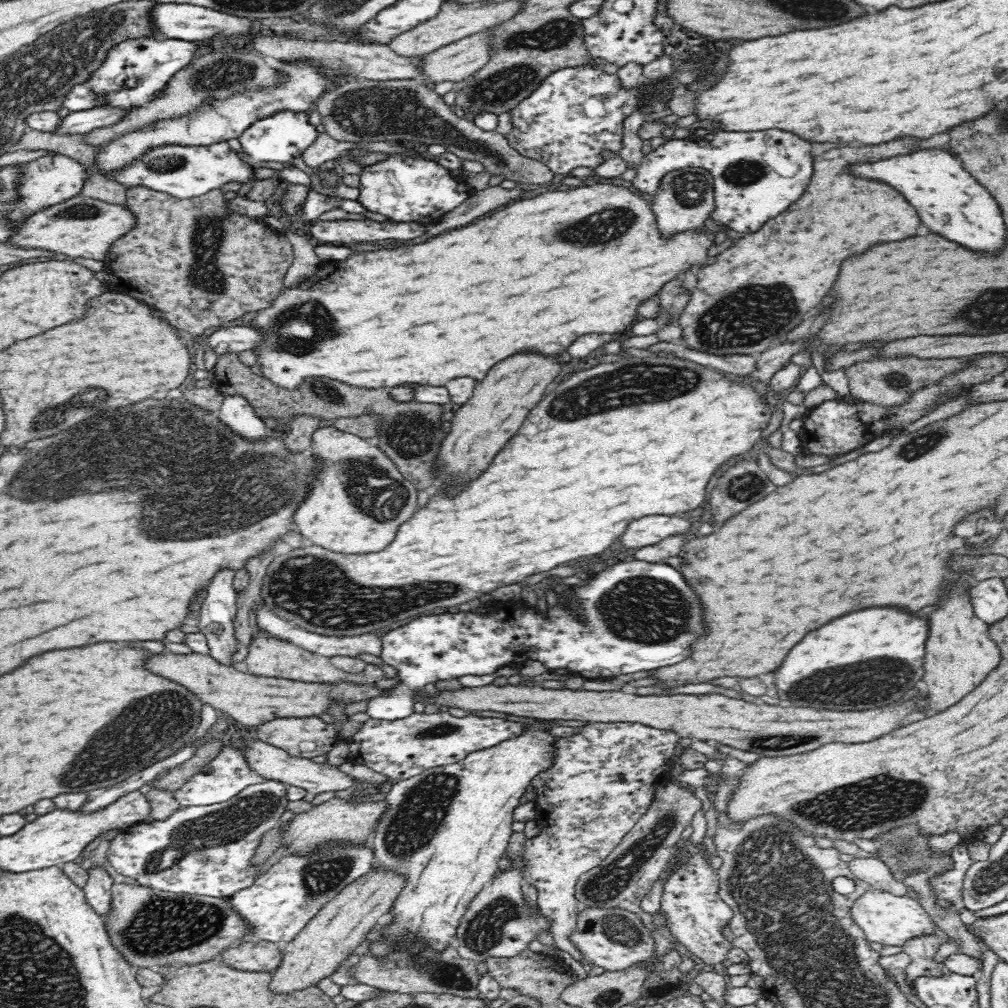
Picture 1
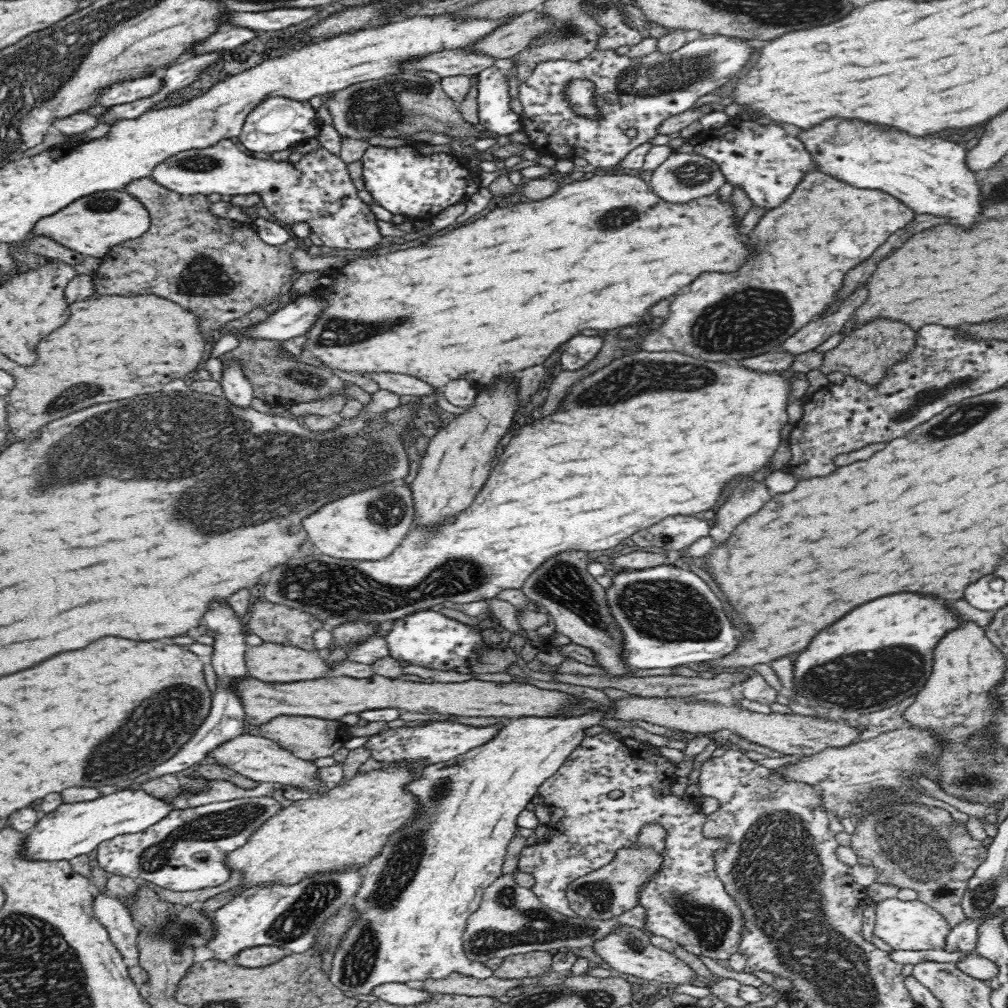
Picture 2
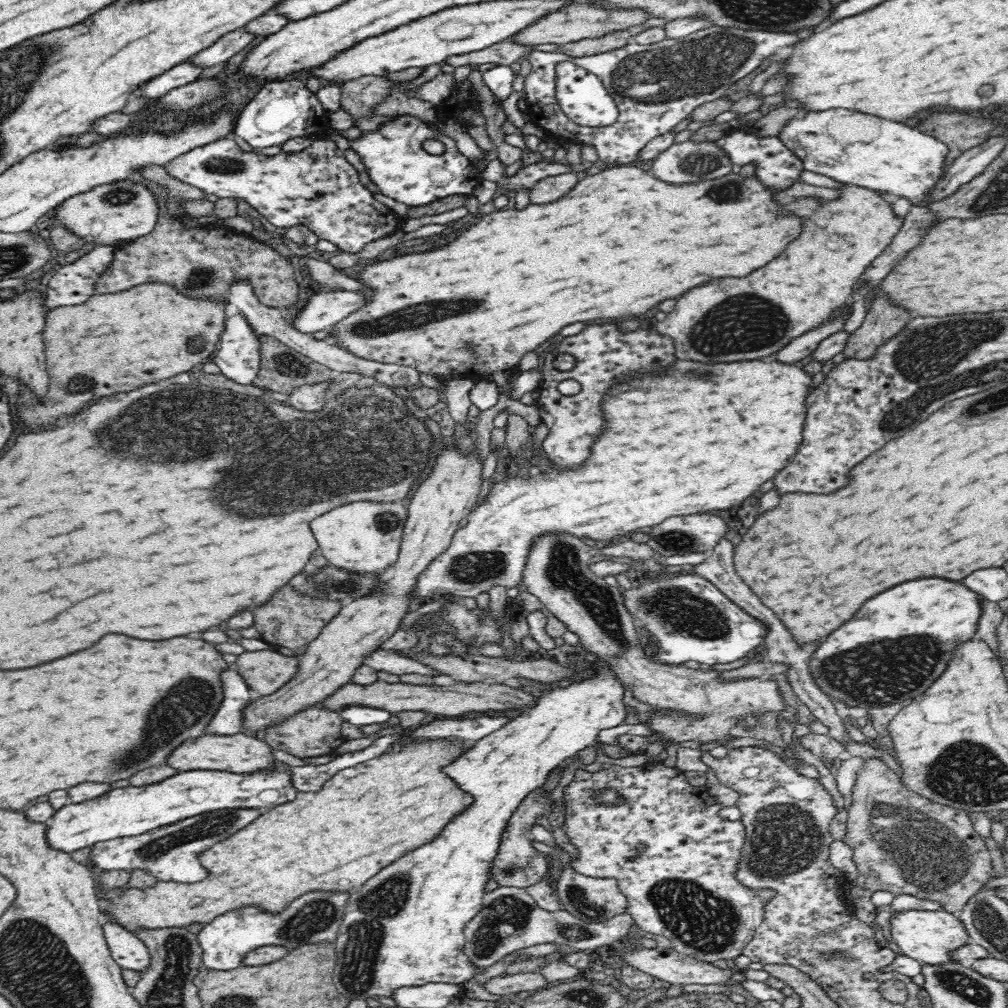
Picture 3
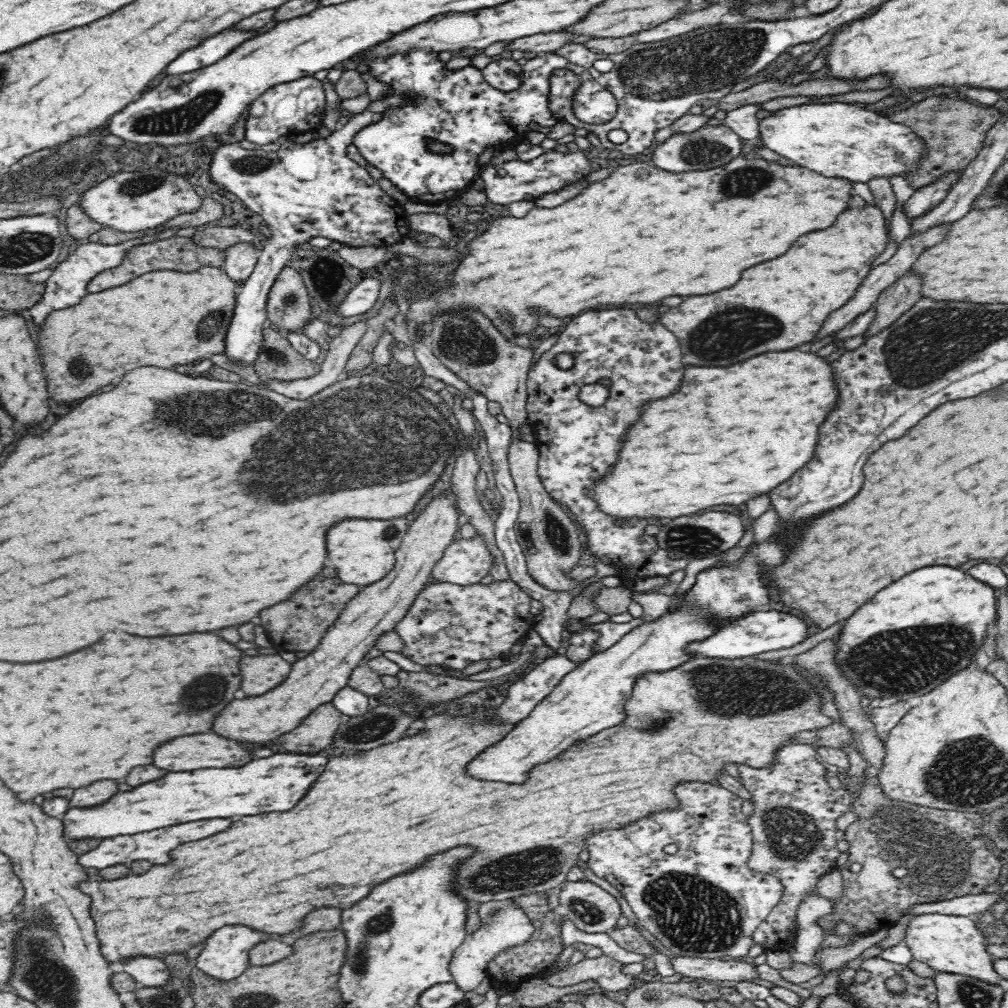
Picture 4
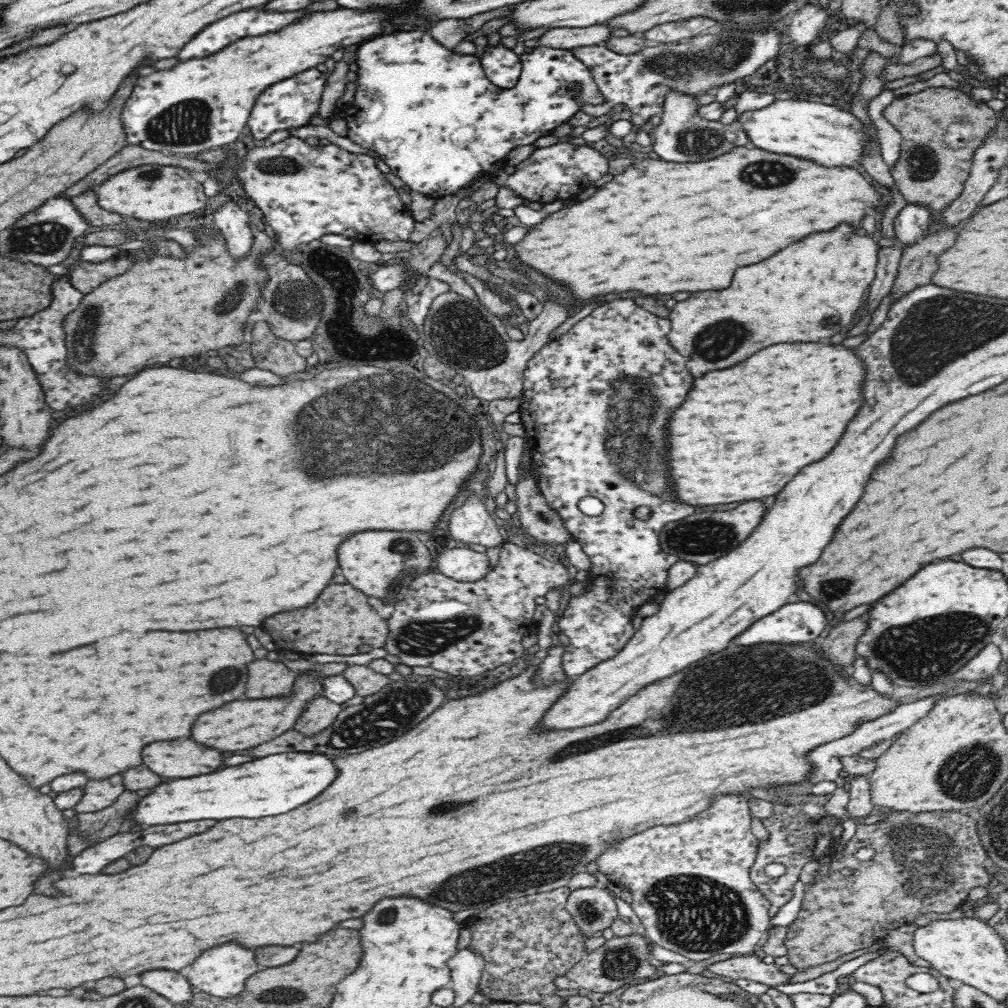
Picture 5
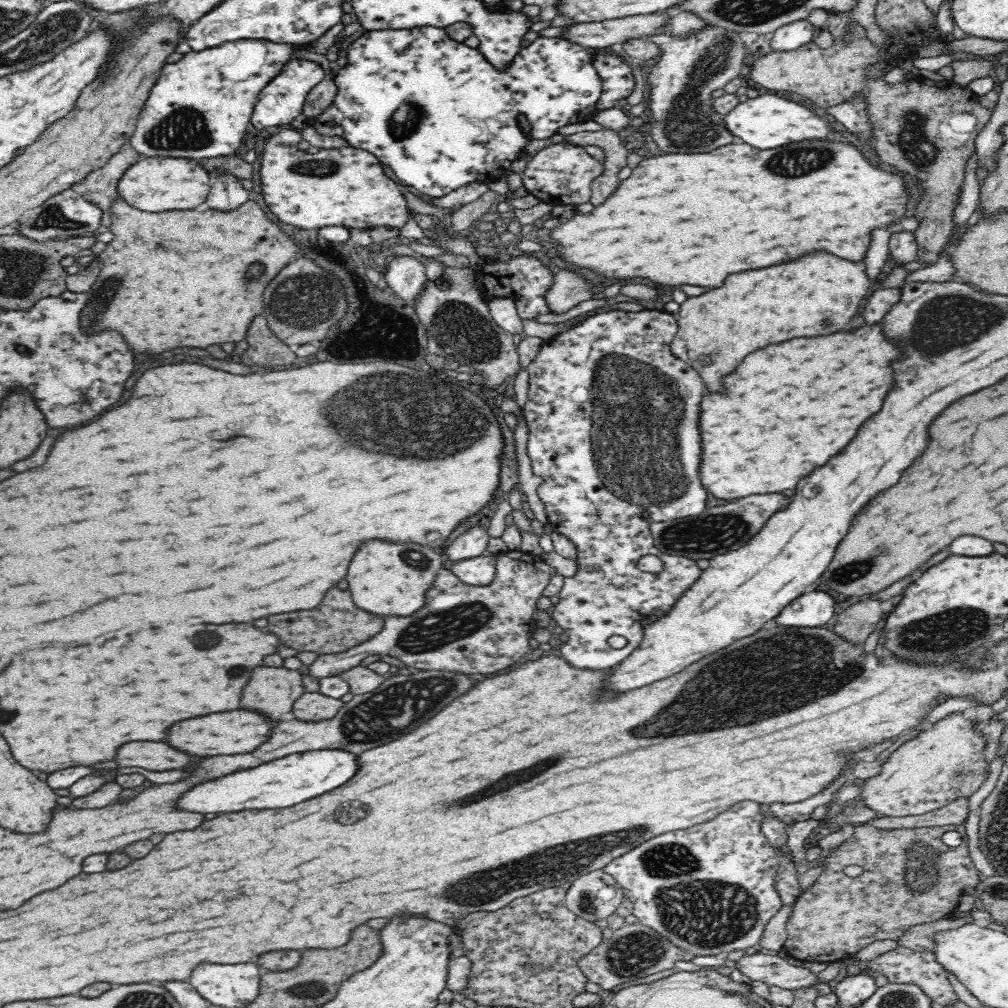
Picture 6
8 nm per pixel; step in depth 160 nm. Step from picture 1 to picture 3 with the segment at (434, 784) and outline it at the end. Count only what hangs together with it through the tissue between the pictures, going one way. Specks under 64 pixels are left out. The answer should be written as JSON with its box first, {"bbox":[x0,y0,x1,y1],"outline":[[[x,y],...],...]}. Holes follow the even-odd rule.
{"bbox":[333,664,627,1000],"outline":[[[604,664],[596,668],[598,674],[588,680],[574,682],[571,686],[554,685],[552,692],[538,699],[538,704],[524,710],[492,734],[480,738],[444,772],[468,794],[472,794],[472,808],[464,808],[460,816],[452,818],[452,824],[444,828],[432,844],[424,844],[412,852],[406,852],[396,862],[382,868],[364,886],[352,890],[338,936],[333,943],[336,962],[333,968],[333,986],[349,1000],[355,998],[392,996],[396,988],[422,986],[428,983],[458,985],[470,981],[484,972],[464,954],[464,929],[470,920],[484,908],[486,884],[491,878],[493,860],[499,852],[500,841],[510,817],[520,803],[542,786],[550,775],[566,759],[597,742],[598,732],[627,722],[624,707],[624,688],[612,670]]]}

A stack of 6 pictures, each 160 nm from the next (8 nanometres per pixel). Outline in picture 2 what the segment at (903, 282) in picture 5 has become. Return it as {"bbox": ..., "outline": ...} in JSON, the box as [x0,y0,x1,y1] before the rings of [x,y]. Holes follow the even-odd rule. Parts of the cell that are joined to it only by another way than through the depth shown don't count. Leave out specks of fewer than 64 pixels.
{"bbox":[818,320,916,389],"outline":[[[876,320],[876,322],[862,326],[860,330],[853,330],[835,347],[831,347],[828,352],[825,352],[818,370],[826,376],[831,372],[842,372],[846,377],[856,377],[868,384],[868,387],[875,389],[881,380],[889,375],[891,368],[911,353],[916,344],[914,338],[916,338],[916,332],[910,330],[902,322]]]}

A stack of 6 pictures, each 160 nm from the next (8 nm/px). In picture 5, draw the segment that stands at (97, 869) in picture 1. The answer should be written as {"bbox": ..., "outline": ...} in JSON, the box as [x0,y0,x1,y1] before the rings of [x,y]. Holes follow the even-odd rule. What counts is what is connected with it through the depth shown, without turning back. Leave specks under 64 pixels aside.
{"bbox":[140,970,196,1005],"outline":[[[168,970],[144,972],[144,976],[140,976],[140,985],[166,997],[174,1005],[187,1005],[196,991],[183,974]]]}

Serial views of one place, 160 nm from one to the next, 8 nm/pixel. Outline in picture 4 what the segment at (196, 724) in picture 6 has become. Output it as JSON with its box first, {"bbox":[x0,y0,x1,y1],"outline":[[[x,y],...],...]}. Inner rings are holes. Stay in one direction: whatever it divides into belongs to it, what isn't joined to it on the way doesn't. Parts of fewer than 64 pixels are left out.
{"bbox":[212,486,461,742],"outline":[[[452,486],[448,490],[440,491],[437,496],[433,496],[430,502],[408,524],[406,534],[404,534],[398,550],[396,550],[394,568],[384,575],[384,578],[362,587],[354,595],[354,598],[348,601],[346,608],[334,620],[335,624],[329,627],[323,635],[319,646],[314,648],[306,657],[292,663],[291,671],[284,682],[264,695],[230,702],[228,708],[224,708],[224,712],[216,716],[212,730],[216,730],[216,734],[220,734],[224,738],[238,740],[238,742],[268,742],[268,740],[278,739],[296,728],[316,707],[332,702],[335,695],[342,691],[342,688],[348,687],[352,671],[358,665],[365,663],[365,657],[372,649],[376,648],[376,642],[382,636],[395,631],[396,624],[406,616],[408,609],[415,603],[415,598],[427,586],[426,582],[428,582],[428,576],[432,573],[434,565],[443,557],[444,551],[454,540],[454,537],[459,534],[458,518],[460,515],[461,510],[455,501]]]}

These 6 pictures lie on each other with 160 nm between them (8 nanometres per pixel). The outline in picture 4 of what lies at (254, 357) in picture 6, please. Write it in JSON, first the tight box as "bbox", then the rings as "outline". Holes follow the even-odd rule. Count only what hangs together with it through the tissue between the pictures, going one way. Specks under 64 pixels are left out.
{"bbox":[254,329,320,382],"outline":[[[263,329],[263,345],[254,364],[254,370],[262,382],[312,378],[320,369],[320,364],[302,356],[282,333],[276,329]]]}

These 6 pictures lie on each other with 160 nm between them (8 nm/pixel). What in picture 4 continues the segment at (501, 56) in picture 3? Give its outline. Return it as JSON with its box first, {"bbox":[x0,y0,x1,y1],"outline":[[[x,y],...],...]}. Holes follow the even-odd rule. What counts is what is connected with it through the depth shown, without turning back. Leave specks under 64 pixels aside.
{"bbox":[503,31,574,54],"outline":[[[562,31],[540,33],[506,42],[503,50],[514,54],[518,54],[520,50],[524,53],[550,53],[558,50],[558,48],[562,48],[562,46],[566,45],[566,42],[570,42],[570,40],[574,40],[572,33],[562,33]]]}

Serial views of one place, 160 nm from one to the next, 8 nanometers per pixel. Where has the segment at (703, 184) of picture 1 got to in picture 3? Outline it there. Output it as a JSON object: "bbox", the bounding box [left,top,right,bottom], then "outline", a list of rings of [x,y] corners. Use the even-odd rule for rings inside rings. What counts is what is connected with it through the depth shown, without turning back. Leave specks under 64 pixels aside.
{"bbox":[650,140,732,184],"outline":[[[687,140],[682,144],[673,144],[654,159],[650,174],[668,182],[668,184],[698,184],[700,180],[714,180],[714,178],[731,174],[732,166],[723,150],[715,144],[711,144],[710,141],[694,144],[694,142]]]}

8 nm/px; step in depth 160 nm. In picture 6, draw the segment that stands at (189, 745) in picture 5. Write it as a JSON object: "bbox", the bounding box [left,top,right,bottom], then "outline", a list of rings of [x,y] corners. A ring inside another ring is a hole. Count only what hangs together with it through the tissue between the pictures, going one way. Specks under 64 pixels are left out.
{"bbox":[118,742,192,772],"outline":[[[132,742],[118,750],[120,766],[140,766],[154,772],[184,770],[192,764],[192,756],[172,748],[166,742]]]}

